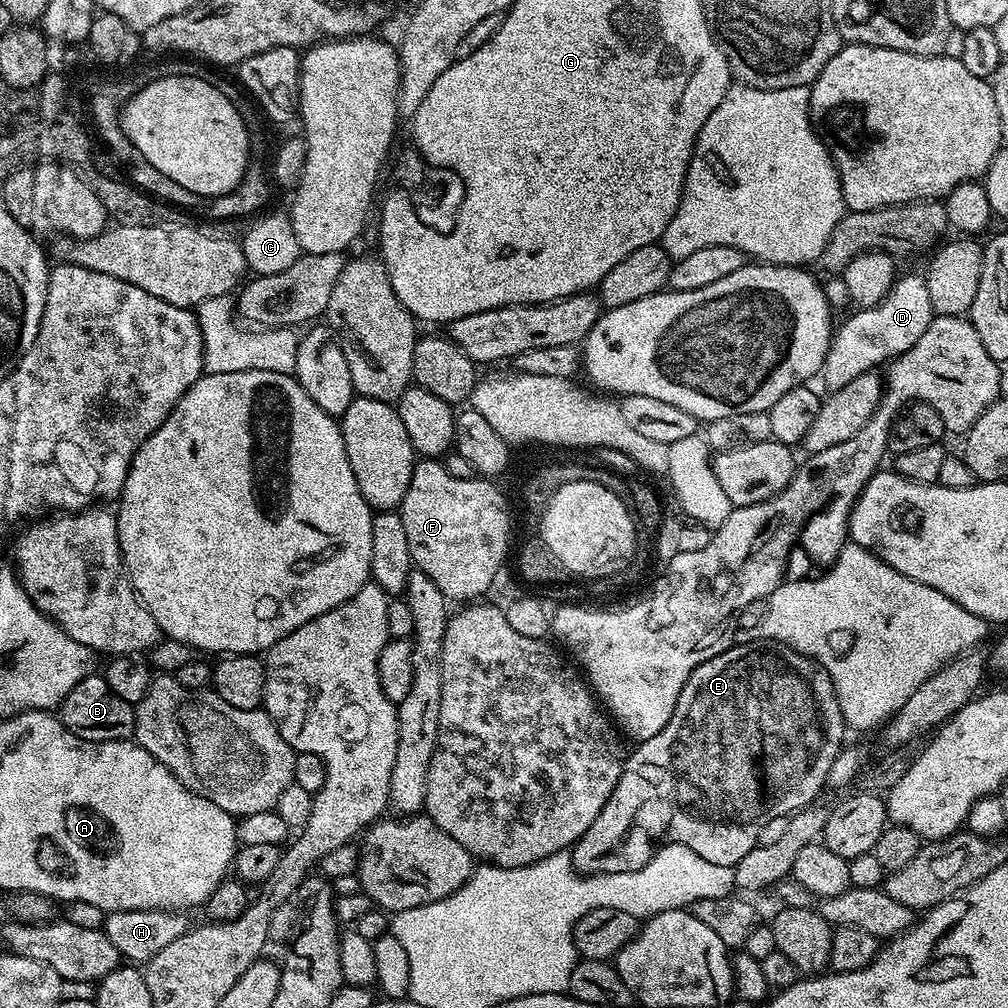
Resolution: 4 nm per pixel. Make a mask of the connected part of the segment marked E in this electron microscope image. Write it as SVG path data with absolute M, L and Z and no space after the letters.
M753 639L753 644L735 644L733 643L722 654L710 658L710 662L702 662L686 678L686 686L682 686L682 694L678 694L678 706L674 706L674 714L654 738L639 741L636 748L625 759L624 769L618 778L618 786L614 786L614 794L602 806L602 814L594 818L594 823L590 825L590 830L582 834L582 838L577 844L573 844L570 849L572 857L572 866L577 872L596 876L599 872L602 874L622 874L623 872L633 872L642 870L646 862L650 862L656 854L656 849L665 844L677 844L686 846L698 854L698 858L706 858L706 862L714 862L717 866L726 866L735 868L750 850L754 850L760 843L762 826L770 822L770 818L779 816L791 816L793 812L804 808L806 805L813 803L820 791L825 791L827 775L830 773L830 766L842 749L845 743L844 732L846 725L844 715L840 709L840 699L834 690L834 682L830 674L816 660L810 656L804 656L798 650L790 646L780 644L777 640Z

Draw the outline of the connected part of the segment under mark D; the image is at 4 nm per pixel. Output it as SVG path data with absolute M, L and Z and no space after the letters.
M920 274L901 275L886 294L886 298L882 298L882 302L853 313L853 316L845 318L841 328L839 325L835 329L832 345L828 347L824 359L822 377L824 376L825 382L829 384L827 387L832 390L854 382L858 374L879 369L910 350L910 346L914 346L914 342L918 342L918 338L926 334L926 326L930 326L934 315L930 306L930 290L926 288L924 276Z

